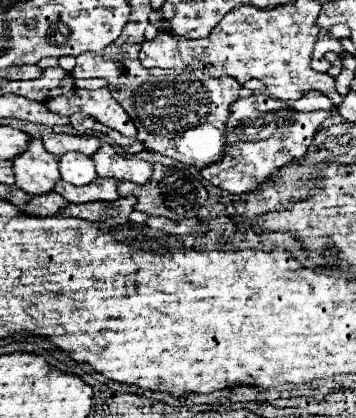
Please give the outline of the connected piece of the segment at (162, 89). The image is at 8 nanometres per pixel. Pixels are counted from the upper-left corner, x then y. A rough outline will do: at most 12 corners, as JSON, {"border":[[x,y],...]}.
{"border":[[133,16],[73,78],[105,78],[147,150],[219,160],[241,84],[143,68]]}

